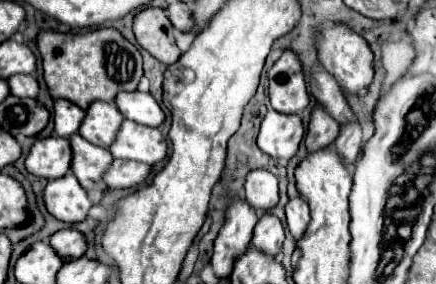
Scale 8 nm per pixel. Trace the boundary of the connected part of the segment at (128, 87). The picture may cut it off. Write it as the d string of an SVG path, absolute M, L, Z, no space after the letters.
M97 28L85 34L41 32L37 46L43 58L45 82L51 96L67 98L87 110L91 102L113 102L119 92L133 92L143 78L143 60L139 50L115 28Z

